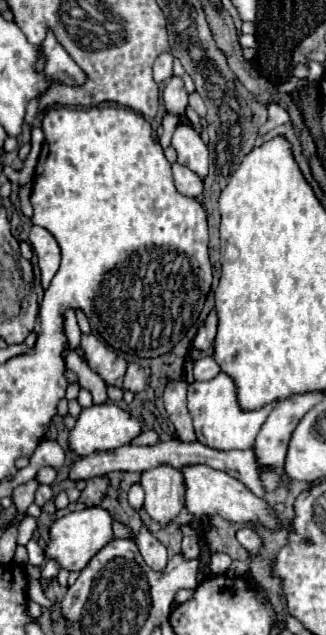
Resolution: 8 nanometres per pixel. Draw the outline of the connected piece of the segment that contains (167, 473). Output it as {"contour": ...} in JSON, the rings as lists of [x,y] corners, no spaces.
{"contour":[[[152,468],[152,470],[142,474],[140,484],[146,492],[144,510],[148,512],[148,516],[154,522],[170,524],[180,514],[180,510],[184,508],[184,484],[180,480],[180,470],[176,470],[176,468]]]}

